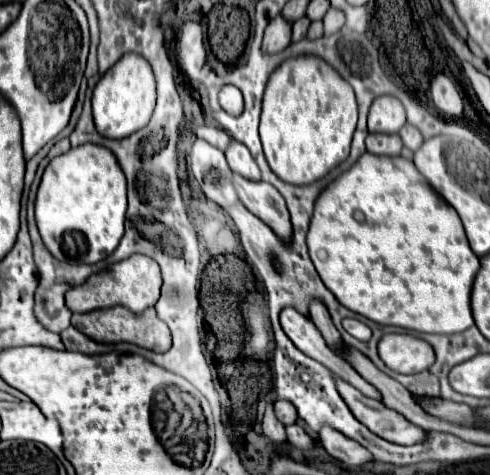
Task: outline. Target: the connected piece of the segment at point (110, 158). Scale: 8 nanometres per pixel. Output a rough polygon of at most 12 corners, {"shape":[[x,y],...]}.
{"shape":[[110,150],[44,170],[38,232],[60,262],[120,244],[127,181]]}

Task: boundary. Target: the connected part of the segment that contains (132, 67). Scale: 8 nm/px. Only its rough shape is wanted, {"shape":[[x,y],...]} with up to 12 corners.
{"shape":[[126,54],[96,84],[106,138],[142,130],[156,104],[150,64]]}

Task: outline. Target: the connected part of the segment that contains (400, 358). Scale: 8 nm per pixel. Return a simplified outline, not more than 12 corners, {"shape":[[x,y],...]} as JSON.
{"shape":[[384,334],[378,354],[398,374],[434,364],[432,346],[410,334]]}

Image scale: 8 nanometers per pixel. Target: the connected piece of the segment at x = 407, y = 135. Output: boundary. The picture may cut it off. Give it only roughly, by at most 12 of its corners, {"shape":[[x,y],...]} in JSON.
{"shape":[[404,124],[400,134],[404,146],[416,150],[422,146],[420,130]]}

